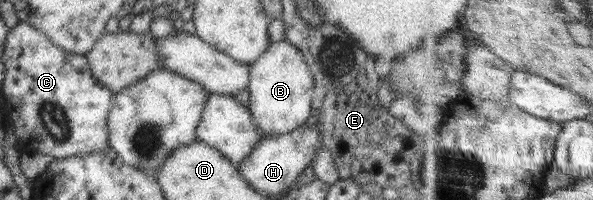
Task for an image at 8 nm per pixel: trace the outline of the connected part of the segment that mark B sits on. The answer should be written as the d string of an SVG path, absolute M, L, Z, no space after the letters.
M285 38L269 44L266 52L248 66L250 80L247 90L250 98L246 108L261 134L265 138L283 135L305 125L311 115L315 82L302 53Z

